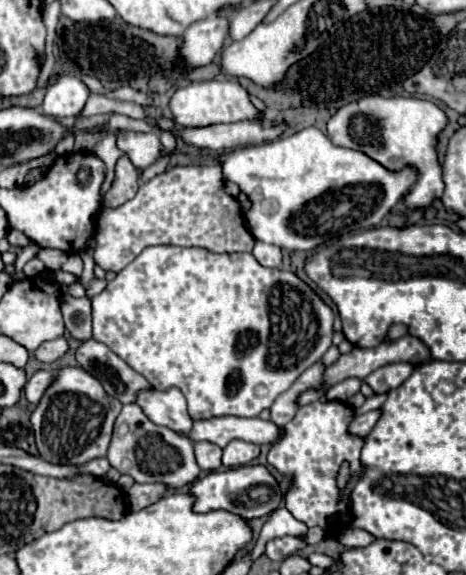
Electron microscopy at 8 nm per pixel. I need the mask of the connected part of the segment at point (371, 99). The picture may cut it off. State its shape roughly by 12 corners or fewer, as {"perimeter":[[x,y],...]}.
{"perimeter":[[373,94],[327,122],[337,146],[389,170],[413,164],[405,196],[427,210],[445,190],[429,100]]}

